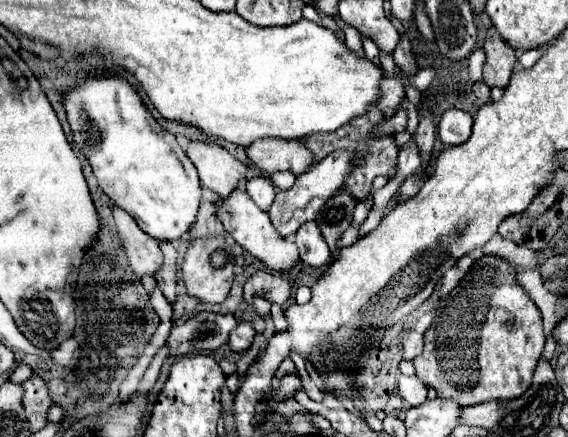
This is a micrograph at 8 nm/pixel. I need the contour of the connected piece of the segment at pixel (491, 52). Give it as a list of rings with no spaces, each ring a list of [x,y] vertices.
[[[494,26],[486,34],[484,52],[486,52],[486,62],[484,62],[482,82],[488,84],[490,88],[494,86],[506,88],[516,64],[516,56],[514,56],[514,50],[498,36]]]

